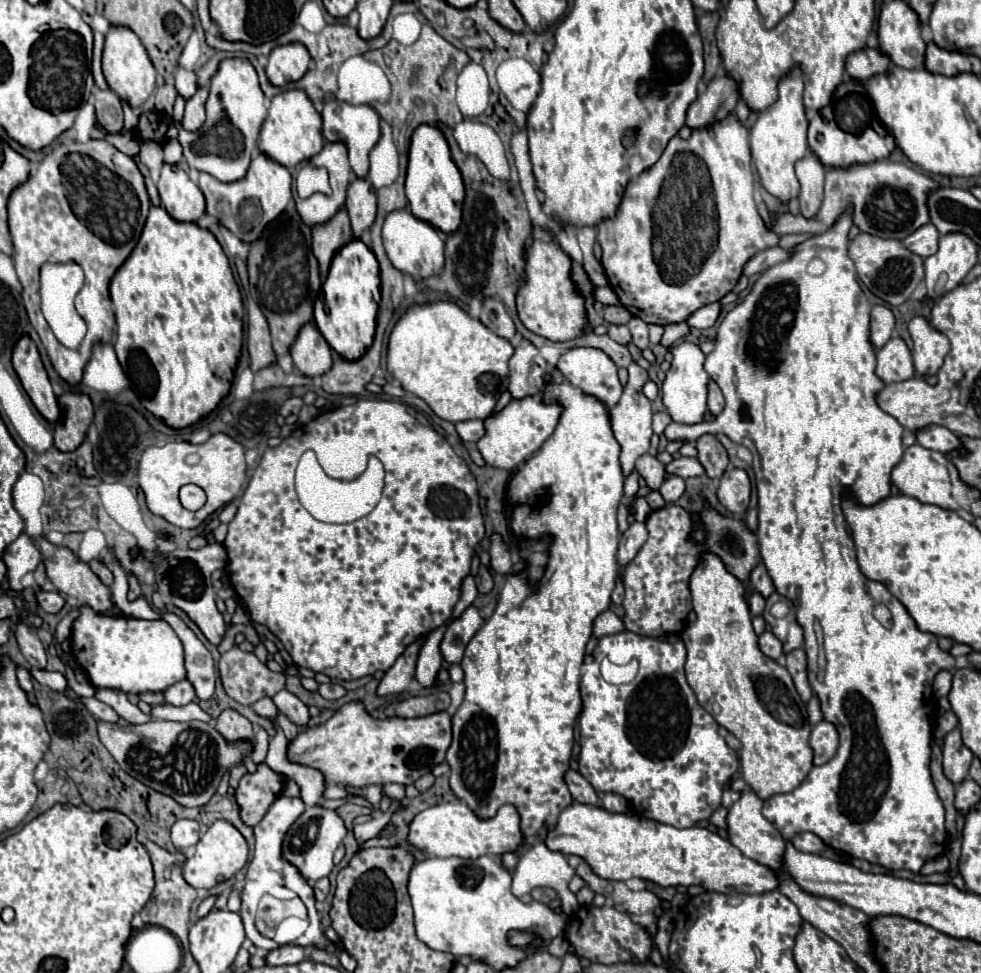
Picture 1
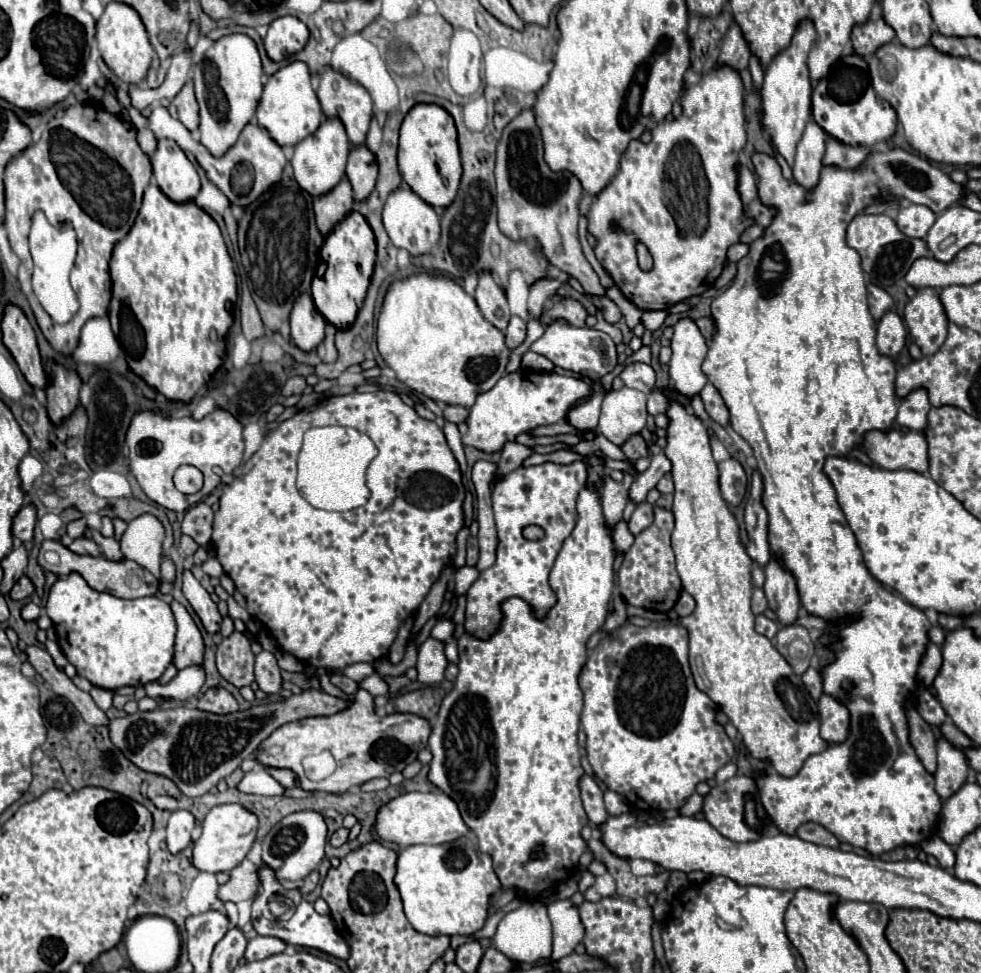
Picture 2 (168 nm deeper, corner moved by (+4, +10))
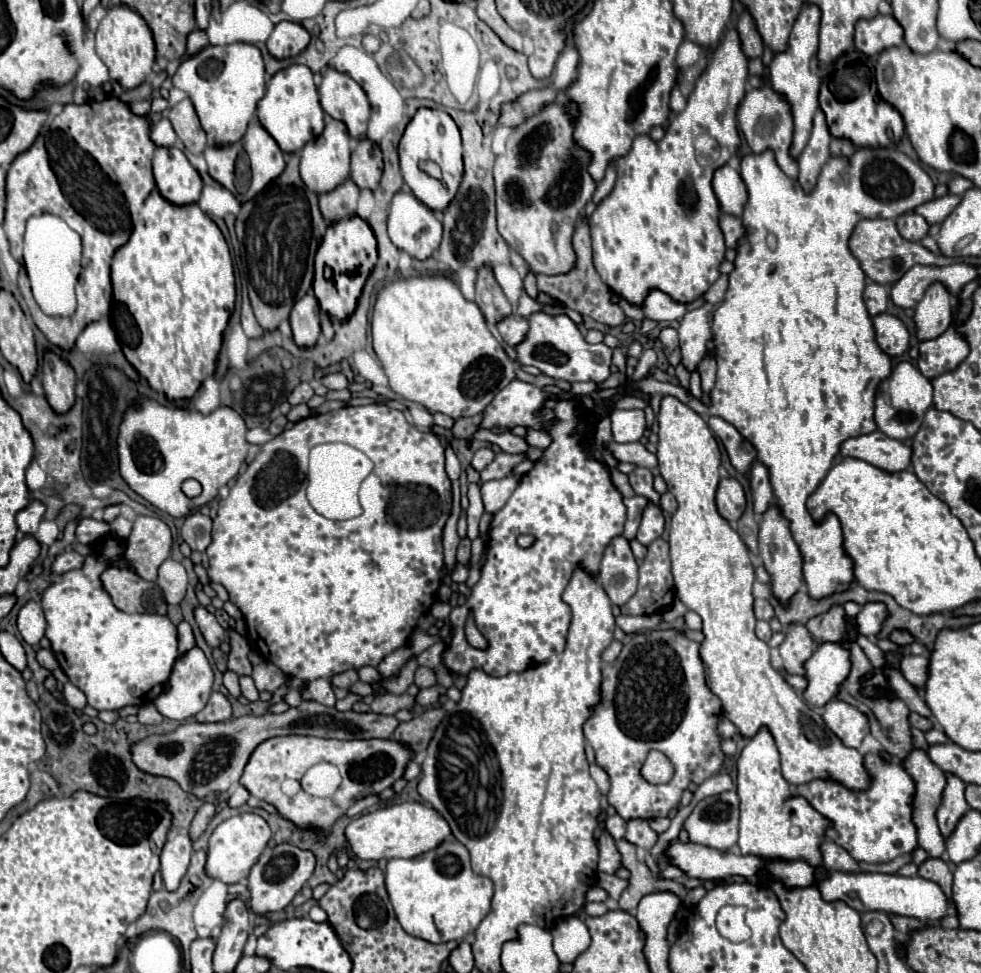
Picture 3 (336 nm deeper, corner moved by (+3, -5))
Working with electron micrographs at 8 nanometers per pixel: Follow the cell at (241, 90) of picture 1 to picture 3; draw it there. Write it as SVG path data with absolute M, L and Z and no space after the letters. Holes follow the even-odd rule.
M234 42L228 46L206 46L194 56L184 58L170 82L190 96L202 128L214 134L216 144L234 144L244 136L258 100L264 96L264 76L264 60L258 46Z

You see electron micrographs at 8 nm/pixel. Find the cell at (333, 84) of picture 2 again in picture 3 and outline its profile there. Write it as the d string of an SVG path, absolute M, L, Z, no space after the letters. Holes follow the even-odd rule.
M326 68L324 80L318 86L320 104L334 120L342 120L354 138L362 138L368 128L370 102L362 86L346 72Z

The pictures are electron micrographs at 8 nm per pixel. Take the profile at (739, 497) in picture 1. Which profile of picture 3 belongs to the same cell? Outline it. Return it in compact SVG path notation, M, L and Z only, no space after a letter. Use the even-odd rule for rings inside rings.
M734 478L720 480L718 492L716 492L716 506L718 506L720 516L728 522L736 522L742 516L744 506L746 506L746 496L738 480Z

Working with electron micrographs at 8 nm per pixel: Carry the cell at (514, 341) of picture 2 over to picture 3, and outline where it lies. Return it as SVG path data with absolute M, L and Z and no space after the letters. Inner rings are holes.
M506 316L496 324L500 336L504 338L506 344L514 346L518 344L518 340L522 340L522 336L526 336L526 328L528 328L528 320L526 318L516 318L516 316Z

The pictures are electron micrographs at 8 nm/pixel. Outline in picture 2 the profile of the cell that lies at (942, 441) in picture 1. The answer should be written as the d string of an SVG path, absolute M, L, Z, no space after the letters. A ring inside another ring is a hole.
M917 389L917 391L909 393L907 399L899 401L899 413L897 413L895 421L907 429L925 433L925 429L929 425L929 419L927 419L929 409L931 409L931 405L927 401L925 389Z

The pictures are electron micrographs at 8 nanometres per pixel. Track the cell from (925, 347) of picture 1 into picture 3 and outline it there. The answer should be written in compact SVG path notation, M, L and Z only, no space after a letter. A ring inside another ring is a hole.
M934 282L924 292L924 298L916 306L916 328L920 340L930 340L934 336L940 336L952 322L952 306L950 300L954 296L948 292L948 288L942 282Z

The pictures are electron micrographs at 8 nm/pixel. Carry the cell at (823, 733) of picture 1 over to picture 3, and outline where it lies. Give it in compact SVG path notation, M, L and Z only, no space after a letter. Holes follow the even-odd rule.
M834 699L824 708L826 726L850 748L858 748L864 736L870 732L870 722L856 706Z

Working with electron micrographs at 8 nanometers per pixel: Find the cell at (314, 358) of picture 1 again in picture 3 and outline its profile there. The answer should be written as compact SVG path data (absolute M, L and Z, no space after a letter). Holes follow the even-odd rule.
M306 294L300 298L292 312L290 324L294 332L294 342L302 348L312 348L320 336L320 306L314 294Z

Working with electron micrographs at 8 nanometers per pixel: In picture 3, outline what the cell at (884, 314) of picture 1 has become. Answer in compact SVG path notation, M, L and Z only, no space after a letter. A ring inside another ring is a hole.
M868 282L866 290L864 290L864 302L866 302L866 308L868 308L870 316L886 312L886 306L888 306L886 286L876 284L876 282Z

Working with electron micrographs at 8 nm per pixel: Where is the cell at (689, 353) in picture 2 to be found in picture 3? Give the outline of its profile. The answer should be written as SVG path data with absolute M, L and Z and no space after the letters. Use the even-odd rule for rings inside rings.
M704 304L692 312L686 312L680 326L680 348L682 348L682 364L692 372L706 354L706 342L712 336L712 328L708 322L708 314L712 312L712 304Z

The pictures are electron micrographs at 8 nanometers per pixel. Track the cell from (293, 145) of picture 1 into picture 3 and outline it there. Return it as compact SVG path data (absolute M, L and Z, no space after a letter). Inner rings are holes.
M290 64L278 70L266 88L264 98L258 102L258 122L266 128L266 132L278 142L284 152L296 152L306 142L314 140L314 136L322 134L324 128L324 112L320 108L318 90L314 84L314 74L304 64Z

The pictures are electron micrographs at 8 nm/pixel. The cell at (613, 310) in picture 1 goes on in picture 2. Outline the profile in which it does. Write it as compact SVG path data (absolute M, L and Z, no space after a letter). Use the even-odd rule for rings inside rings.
M523 111L517 115L501 135L497 145L497 209L499 209L499 229L509 239L527 239L535 237L551 261L553 267L567 271L575 277L585 293L589 295L605 295L605 287L599 283L597 273L583 257L581 243L577 237L577 221L579 221L579 197L581 185L571 173L553 173L543 161L543 145L541 133L535 125L533 111Z

